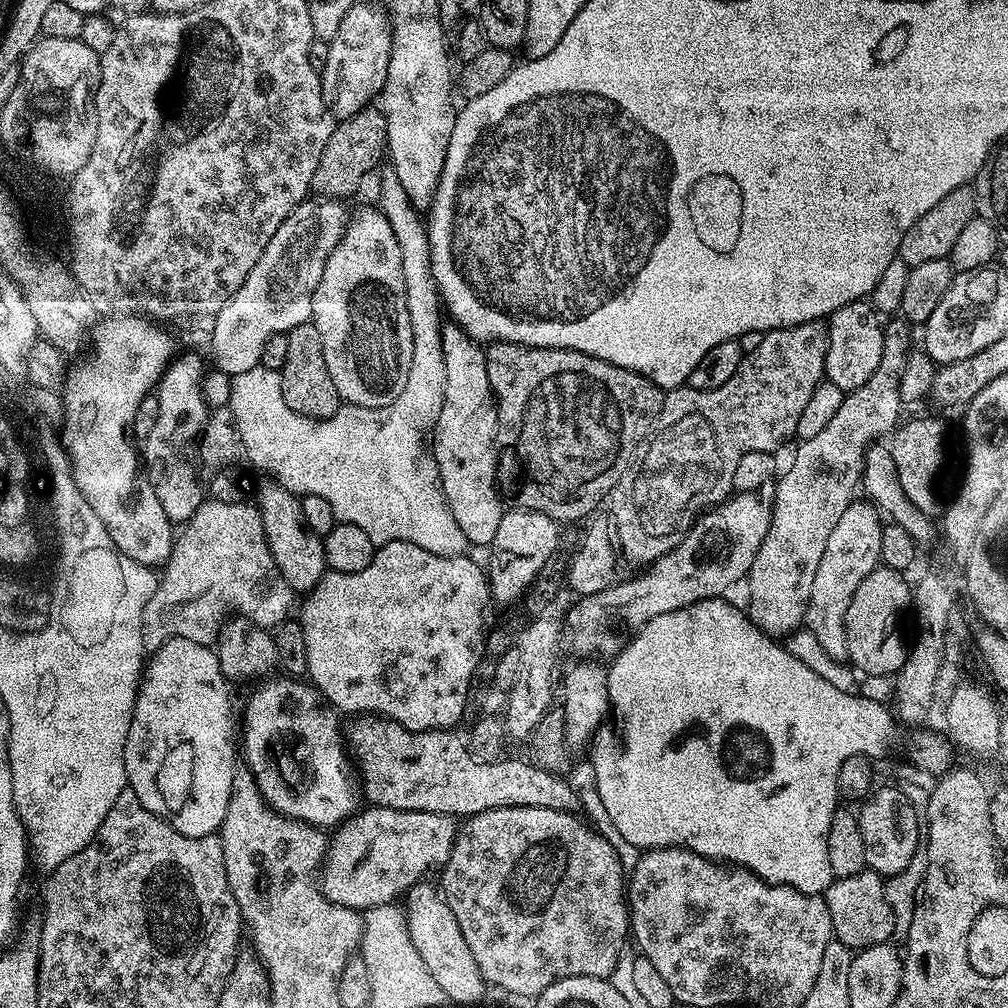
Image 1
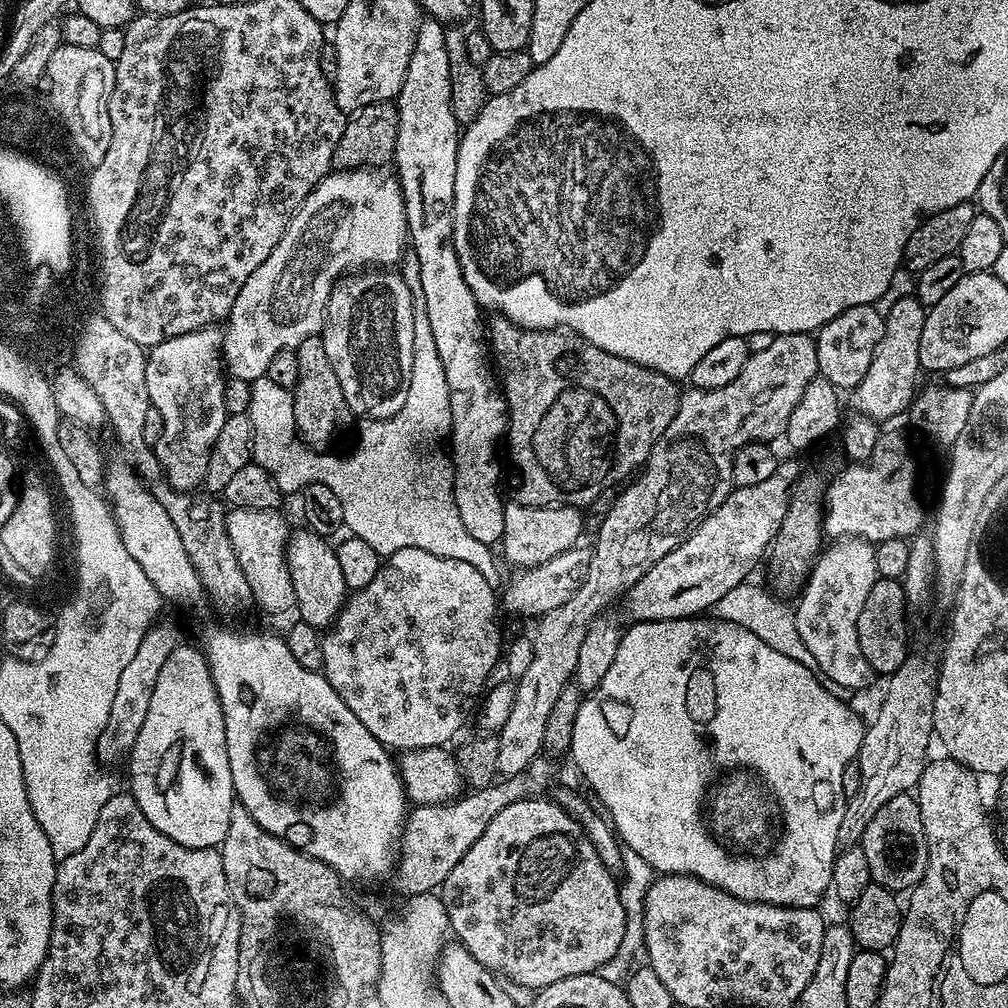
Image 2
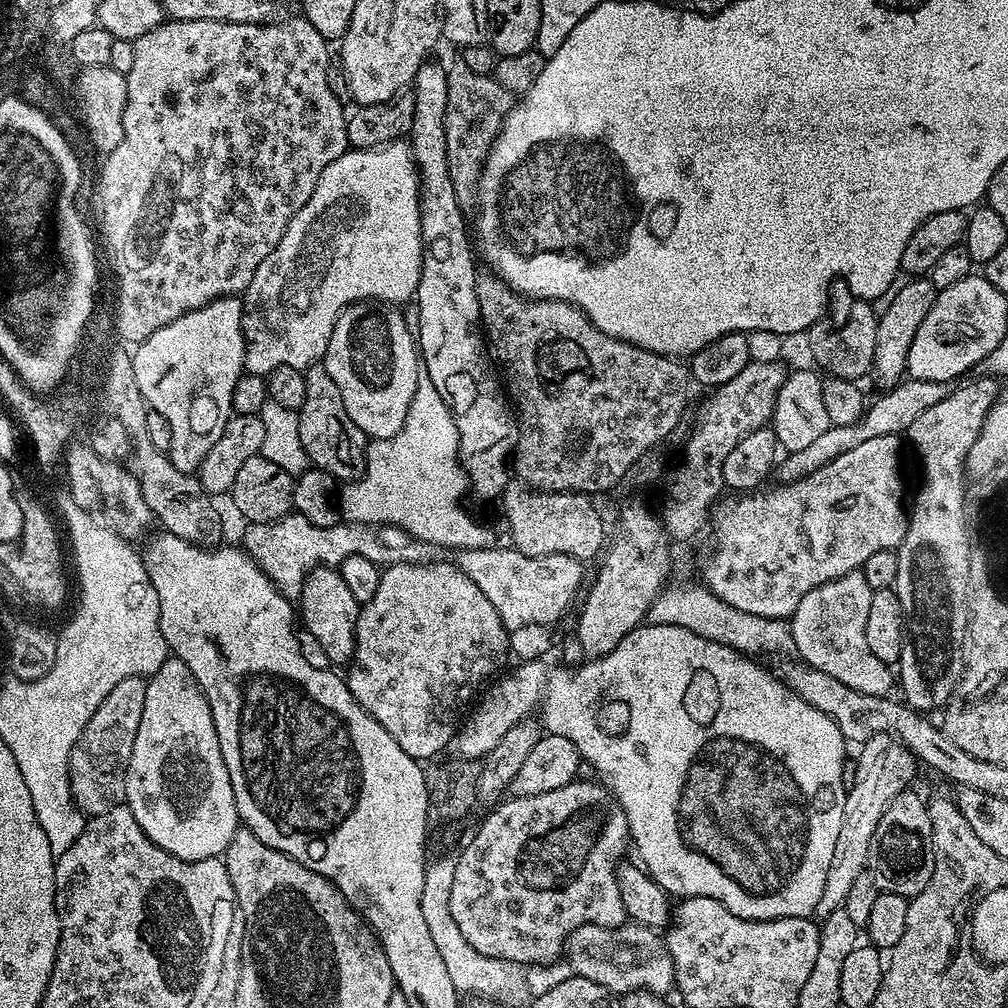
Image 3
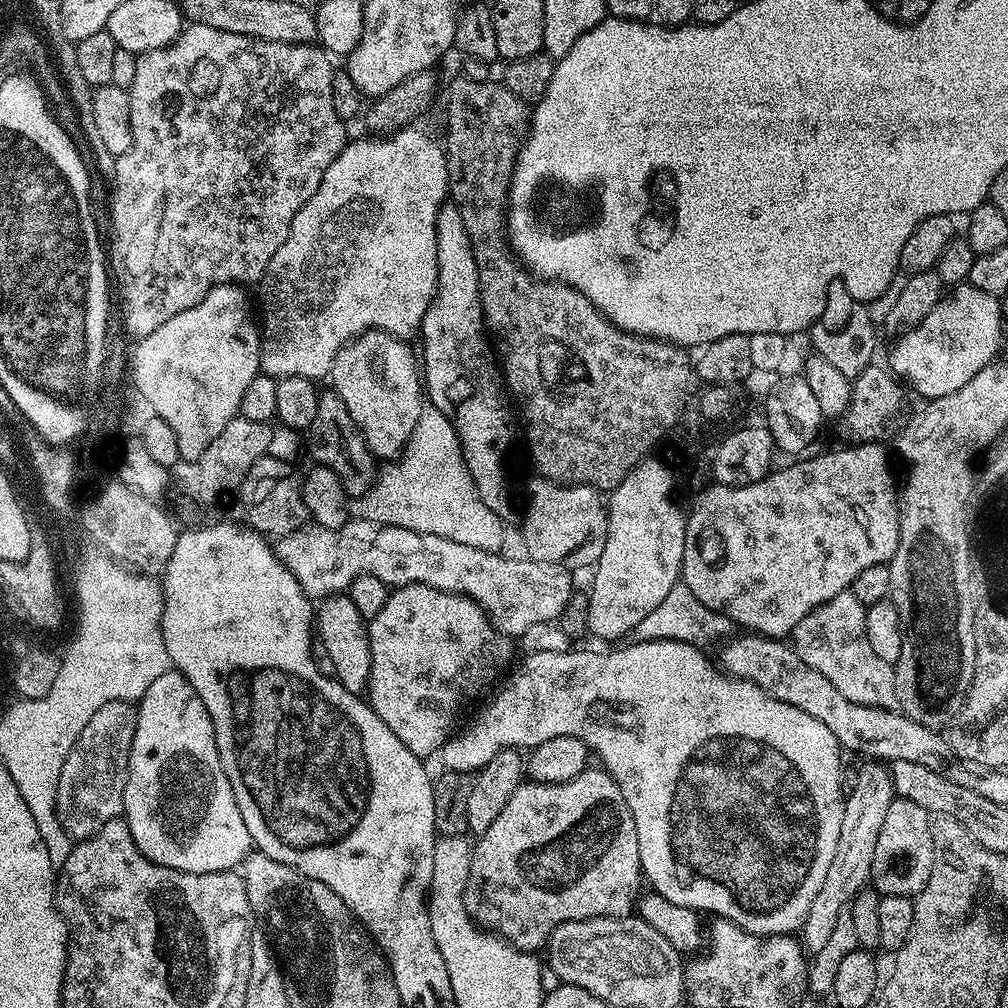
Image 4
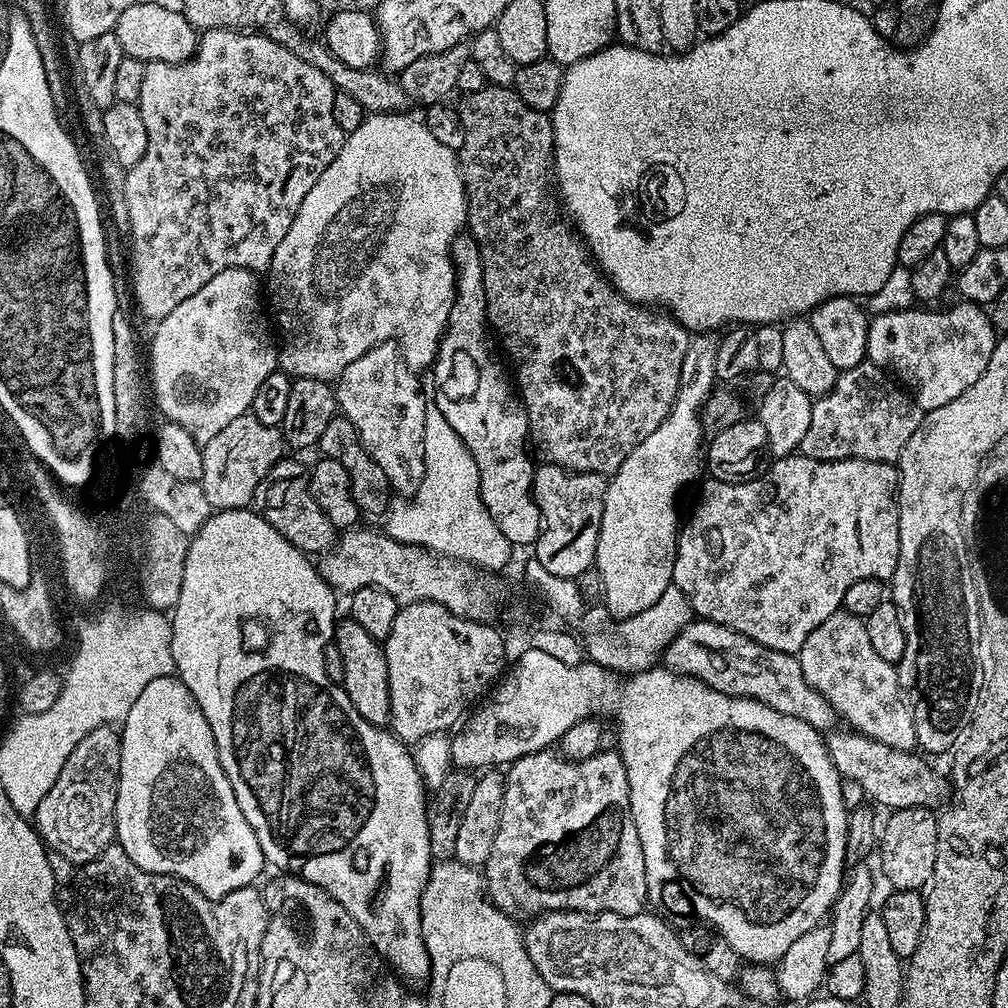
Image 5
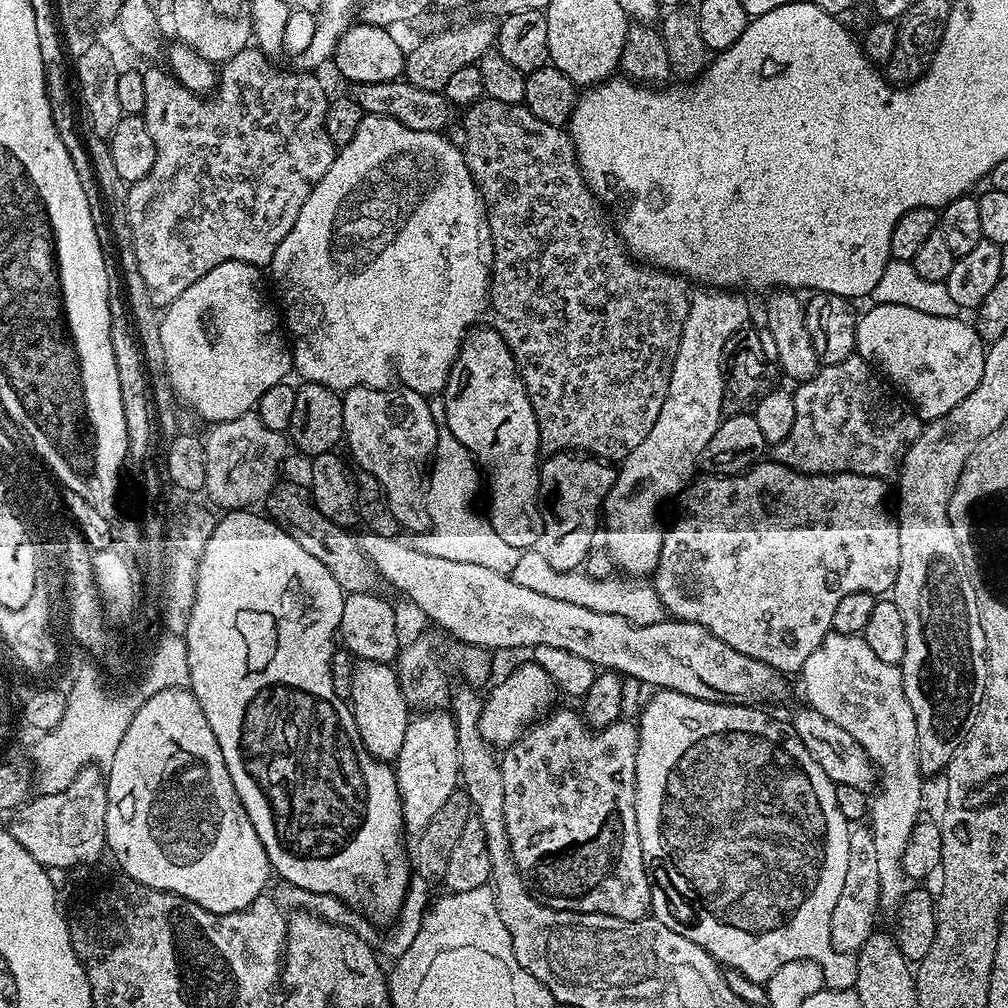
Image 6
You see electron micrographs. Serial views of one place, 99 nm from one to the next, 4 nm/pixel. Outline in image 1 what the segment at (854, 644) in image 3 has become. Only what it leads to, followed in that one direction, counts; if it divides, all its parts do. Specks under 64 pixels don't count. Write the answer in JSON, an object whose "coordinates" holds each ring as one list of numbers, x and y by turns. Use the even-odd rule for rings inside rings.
{"coordinates":[[853,502,838,518,838,526,826,542,822,562,818,562,818,574,814,574,814,587,810,590,810,602,804,615,807,631,814,634,828,654,844,658,849,655,846,610,850,610,850,598,854,590,862,586,864,579,880,564,882,546,882,516,875,503]]}

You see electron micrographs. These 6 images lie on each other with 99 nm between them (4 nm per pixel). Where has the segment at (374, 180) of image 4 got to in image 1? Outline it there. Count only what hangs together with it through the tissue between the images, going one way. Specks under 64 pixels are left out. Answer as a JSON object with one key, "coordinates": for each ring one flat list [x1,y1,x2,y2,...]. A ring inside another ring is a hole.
{"coordinates":[[336,198,306,199,278,226,274,238,262,250,262,258,258,258,254,270,246,274,246,282,222,306,210,329,212,356,219,371,234,377,261,367,262,350,270,338,311,321,314,290,322,282,322,270,326,270,334,246,344,236,346,215,340,203]]}

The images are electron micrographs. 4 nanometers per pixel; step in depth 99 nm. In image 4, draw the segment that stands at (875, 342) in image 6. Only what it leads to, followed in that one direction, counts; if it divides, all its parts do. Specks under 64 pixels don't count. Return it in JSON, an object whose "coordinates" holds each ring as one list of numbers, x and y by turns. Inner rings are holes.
{"coordinates":[[965,282,953,287,941,296,938,306,918,322,918,326,907,329,892,348,893,373,909,389,913,388,925,401,937,400,946,394,954,394,966,386,978,370,982,370,997,359,1000,339,1004,336,1004,316,1000,313,1001,301]]}

